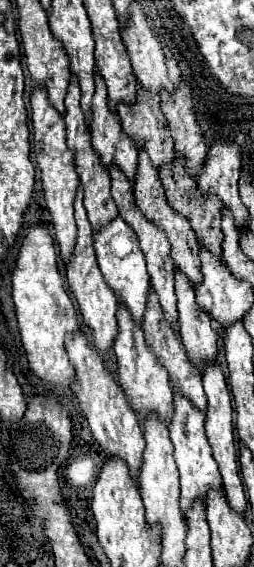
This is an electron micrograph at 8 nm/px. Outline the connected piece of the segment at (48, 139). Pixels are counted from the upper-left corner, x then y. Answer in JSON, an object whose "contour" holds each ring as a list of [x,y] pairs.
{"contour":[[[41,86],[33,90],[31,96],[31,122],[33,122],[33,148],[35,148],[35,160],[41,170],[41,182],[43,182],[43,194],[47,208],[51,212],[51,224],[53,232],[61,250],[63,264],[69,264],[69,258],[73,254],[75,238],[77,238],[77,226],[73,218],[73,200],[79,188],[79,178],[75,174],[73,166],[73,154],[69,154],[69,148],[65,146],[65,122],[53,106],[49,106],[49,100],[45,98],[45,92]]]}

